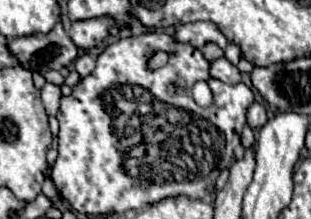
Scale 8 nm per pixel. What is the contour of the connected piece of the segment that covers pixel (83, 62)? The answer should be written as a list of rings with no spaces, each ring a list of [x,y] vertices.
[[[88,53],[76,59],[76,71],[80,73],[80,77],[86,77],[92,69],[94,69],[94,57],[90,57]]]

